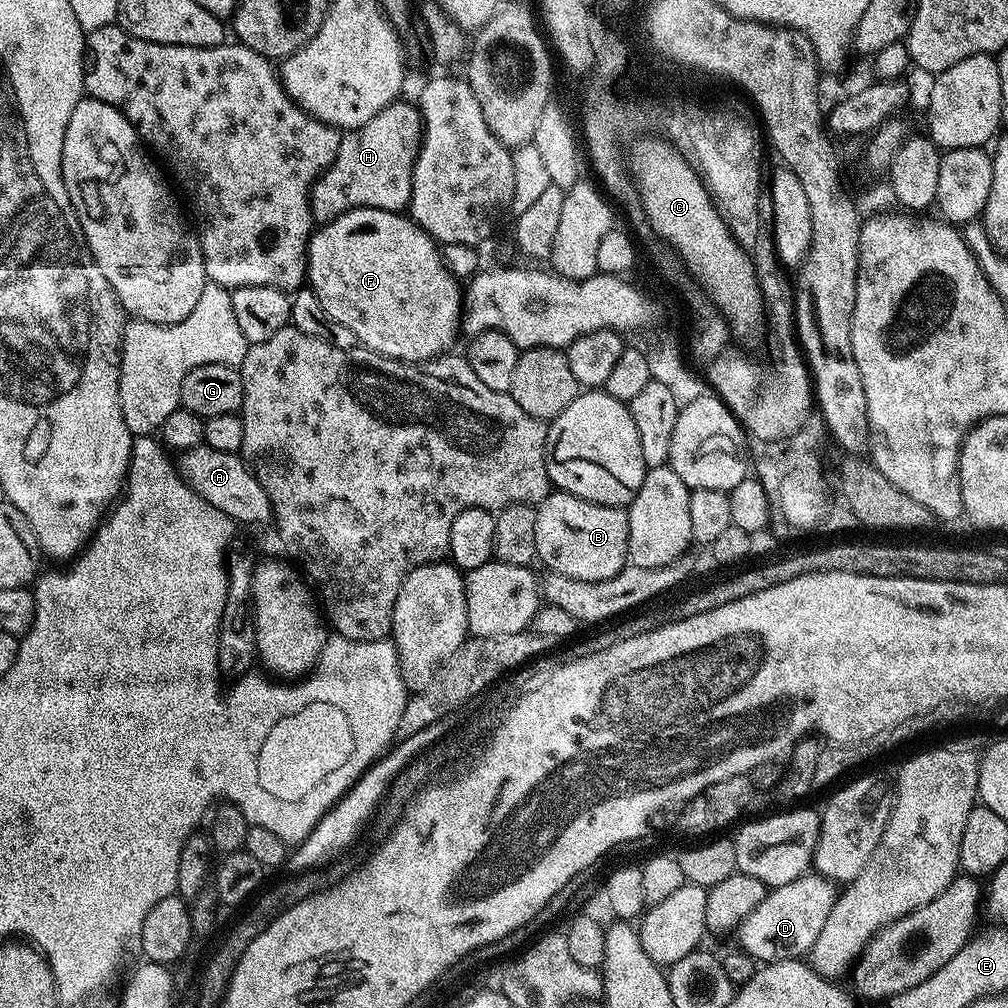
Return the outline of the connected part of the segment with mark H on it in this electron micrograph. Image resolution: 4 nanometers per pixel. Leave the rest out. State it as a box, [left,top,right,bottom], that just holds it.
[312,103,422,222]

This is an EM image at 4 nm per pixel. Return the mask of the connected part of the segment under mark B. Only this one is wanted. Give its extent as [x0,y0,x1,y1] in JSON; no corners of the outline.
[534,491,629,582]

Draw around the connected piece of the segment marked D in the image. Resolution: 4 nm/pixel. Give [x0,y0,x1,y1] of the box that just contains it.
[739,874,838,965]

